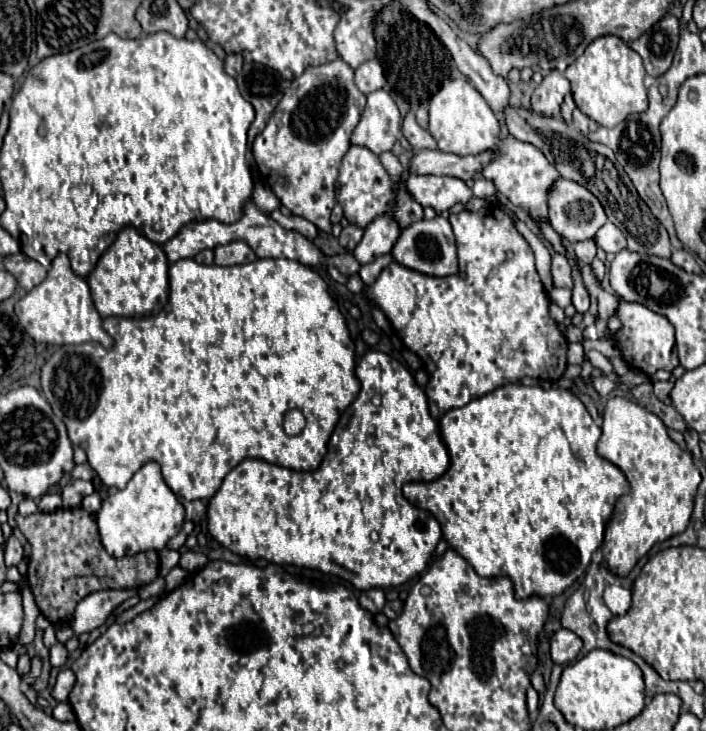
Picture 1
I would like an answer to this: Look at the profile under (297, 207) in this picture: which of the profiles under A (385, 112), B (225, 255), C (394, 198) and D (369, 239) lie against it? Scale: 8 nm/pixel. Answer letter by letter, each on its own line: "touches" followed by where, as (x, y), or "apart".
A: touches (355, 127)
B: apart
C: touches (338, 174)
D: apart

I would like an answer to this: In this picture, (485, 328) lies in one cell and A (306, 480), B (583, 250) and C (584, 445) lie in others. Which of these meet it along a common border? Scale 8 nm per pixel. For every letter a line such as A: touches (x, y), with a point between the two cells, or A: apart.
A: touches (427, 406)
B: apart
C: touches (476, 397)

